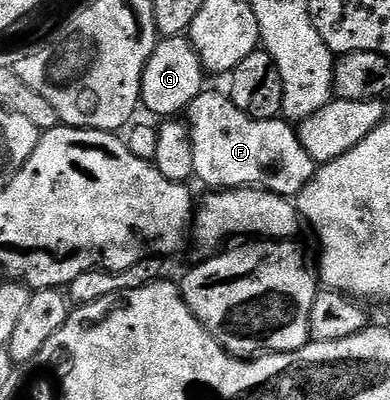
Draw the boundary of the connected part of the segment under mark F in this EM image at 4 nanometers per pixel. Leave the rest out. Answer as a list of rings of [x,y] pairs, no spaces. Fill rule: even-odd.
[[[205,89],[202,94],[194,99],[189,105],[186,112],[186,122],[192,128],[192,144],[194,145],[194,169],[196,170],[195,178],[201,179],[208,186],[208,189],[231,189],[234,187],[262,187],[273,191],[276,195],[287,195],[289,197],[299,196],[302,189],[306,189],[306,185],[315,177],[318,170],[318,164],[312,159],[310,153],[306,151],[302,141],[300,140],[299,130],[289,120],[283,117],[274,119],[255,119],[246,113],[242,113],[242,109],[238,109],[238,105],[234,105],[234,101],[227,94],[224,95],[220,91],[212,91]]]

